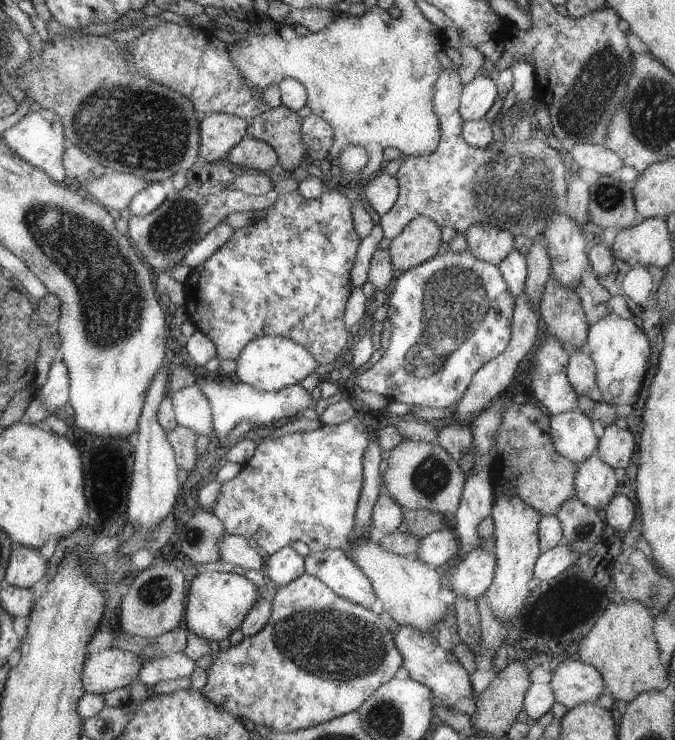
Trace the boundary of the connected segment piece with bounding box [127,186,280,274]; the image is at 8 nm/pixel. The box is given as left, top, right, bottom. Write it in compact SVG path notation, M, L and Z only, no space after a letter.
M187 186L182 190L171 192L168 199L155 212L147 216L132 214L127 236L132 240L137 252L141 252L141 258L144 258L157 274L169 272L177 264L183 264L184 258L197 243L225 222L229 214L247 210L264 211L273 207L279 197L280 193L276 190L257 196L239 189L227 189L216 195L203 196Z

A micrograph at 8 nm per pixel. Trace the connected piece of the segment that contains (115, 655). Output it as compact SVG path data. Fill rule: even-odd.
M111 647L90 654L82 672L88 693L106 695L131 686L142 670L142 656L133 651Z

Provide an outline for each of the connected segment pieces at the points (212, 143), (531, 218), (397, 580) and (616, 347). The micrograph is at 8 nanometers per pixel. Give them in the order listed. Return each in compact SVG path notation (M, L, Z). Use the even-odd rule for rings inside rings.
M229 113L202 117L200 156L206 163L225 161L229 152L248 136L250 120Z
M448 63L436 82L433 104L440 118L442 139L439 148L430 155L406 157L400 164L397 178L400 182L400 197L397 204L380 218L387 239L396 239L412 220L426 216L441 226L451 226L457 233L465 235L477 223L492 224L494 227L509 231L513 236L525 235L537 242L547 241L547 230L552 216L564 210L566 196L570 187L569 168L565 168L565 156L545 142L531 136L531 140L496 140L488 147L473 147L465 140L463 127L466 120L461 114L464 82L458 68Z
M370 539L357 543L352 548L351 558L373 581L385 614L389 614L398 624L396 645L404 656L403 667L408 671L409 678L431 688L435 700L445 706L446 710L455 706L461 698L472 696L469 661L459 659L452 649L441 648L435 637L437 622L441 622L441 618L447 614L447 606L439 598L439 590L444 586L443 571L419 558L413 559L388 551L381 543Z
M611 313L590 327L587 351L597 367L598 388L604 402L613 406L633 407L639 398L639 392L643 390L643 380L653 354L647 334L641 328L637 328L637 324L631 322L631 319Z

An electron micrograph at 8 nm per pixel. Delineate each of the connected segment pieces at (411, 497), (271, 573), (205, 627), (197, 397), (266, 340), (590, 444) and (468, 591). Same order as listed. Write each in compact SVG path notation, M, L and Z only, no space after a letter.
M403 439L401 444L390 451L389 467L382 476L384 486L389 494L407 510L427 509L433 512L440 512L445 516L456 514L464 496L464 486L468 474L461 468L461 465L453 459L439 442L414 441Z
M292 547L266 557L265 574L277 587L284 587L305 574L305 558Z
M200 568L188 586L186 628L208 641L228 639L231 632L242 628L249 612L258 604L259 594L260 589L244 576Z
M199 384L170 395L179 425L185 425L198 435L216 436L212 404Z
M271 335L255 338L253 342L250 342L236 363L238 364L236 370L238 381L253 385L253 388L263 392L274 393L303 382L307 376L315 375L315 370L319 366L316 357L304 344L299 344L292 338Z
M579 410L552 415L551 436L557 452L578 465L598 452L600 446L593 420Z
M481 547L467 553L450 578L450 588L457 596L476 601L493 584L497 568L494 553Z

